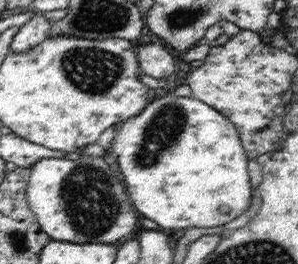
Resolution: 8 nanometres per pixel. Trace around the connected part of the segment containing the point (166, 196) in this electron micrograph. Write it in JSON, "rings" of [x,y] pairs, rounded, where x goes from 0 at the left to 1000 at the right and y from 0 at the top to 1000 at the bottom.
{"rings":[[[534,352],[534,367],[503,386],[466,439],[393,485],[379,576],[393,576],[393,629],[413,655],[413,697],[426,705],[423,727],[433,727],[446,788],[480,818],[493,811],[487,826],[527,841],[537,871],[748,856],[809,818],[842,773],[829,591],[789,477],[748,432],[648,364]]]}

